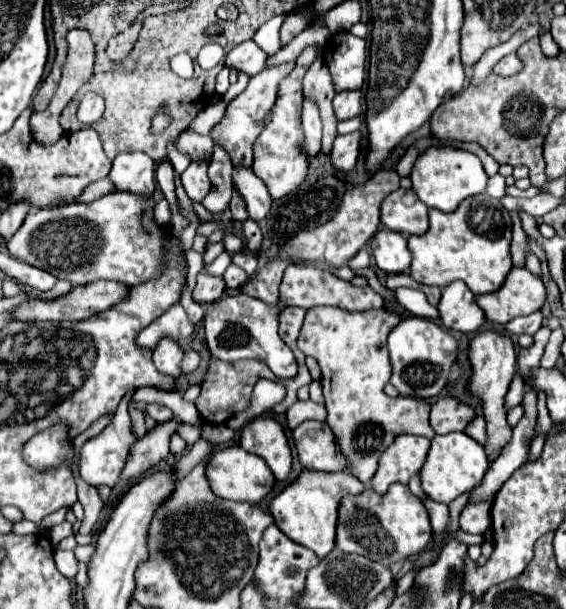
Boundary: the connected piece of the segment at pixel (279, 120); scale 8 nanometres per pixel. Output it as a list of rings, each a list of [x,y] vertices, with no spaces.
[[[309,46],[297,58],[297,66],[291,72],[291,76],[281,82],[281,94],[273,108],[271,122],[267,124],[267,128],[261,132],[261,136],[255,140],[255,146],[253,146],[253,150],[255,150],[253,170],[261,180],[265,180],[265,186],[275,200],[287,196],[307,176],[307,156],[303,152],[303,126],[301,126],[301,104],[303,104],[301,80],[303,80],[307,68],[311,66],[311,62],[318,58],[319,54],[321,52],[315,46]]]

